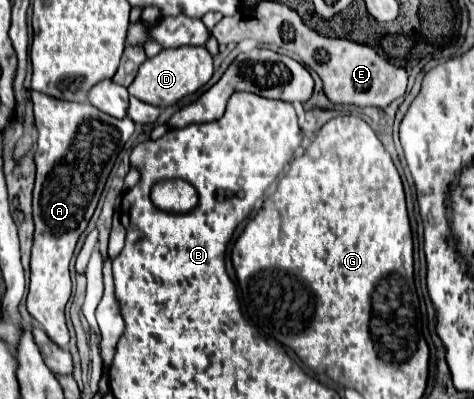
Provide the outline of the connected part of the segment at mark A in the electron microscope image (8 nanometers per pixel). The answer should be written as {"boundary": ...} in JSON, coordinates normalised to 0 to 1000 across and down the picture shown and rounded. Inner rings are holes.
{"boundary":[[[65,231],[65,246],[82,351],[74,381],[78,451],[70,476],[74,607],[65,627],[57,777],[116,862],[141,872],[146,827],[133,777],[150,742],[146,657],[167,591],[196,541],[247,386],[281,336],[281,301],[238,296],[188,256],[133,256],[112,241],[91,241],[86,231]]]}

